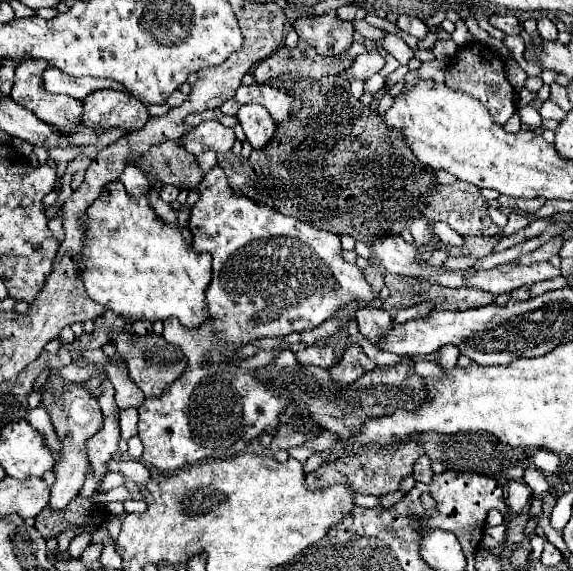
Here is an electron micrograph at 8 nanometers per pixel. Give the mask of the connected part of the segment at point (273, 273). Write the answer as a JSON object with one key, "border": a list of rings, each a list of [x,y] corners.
{"border":[[[219,165],[205,175],[205,183],[201,183],[199,191],[201,199],[191,209],[191,233],[193,249],[209,251],[213,255],[213,279],[207,289],[211,319],[199,329],[185,329],[175,319],[163,323],[165,341],[181,347],[189,361],[189,369],[161,397],[149,397],[139,407],[139,437],[145,447],[143,459],[159,471],[175,471],[205,459],[233,457],[243,451],[251,439],[261,435],[265,427],[277,427],[289,397],[273,395],[253,377],[255,371],[233,369],[233,361],[239,359],[223,353],[235,351],[259,337],[285,337],[293,331],[315,329],[351,301],[373,301],[377,297],[373,287],[361,275],[361,269],[357,265],[347,265],[341,259],[339,235],[273,211],[267,205],[257,205],[247,197],[231,195],[231,187]]]}

